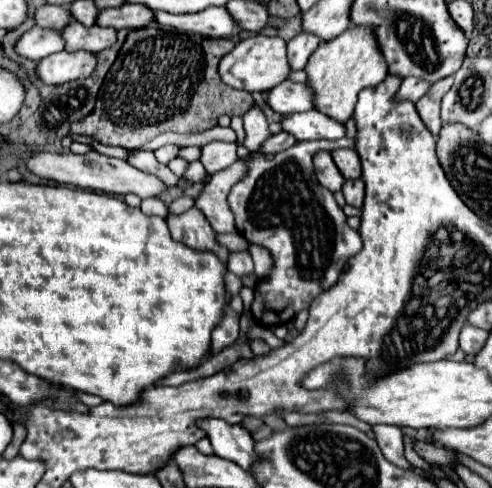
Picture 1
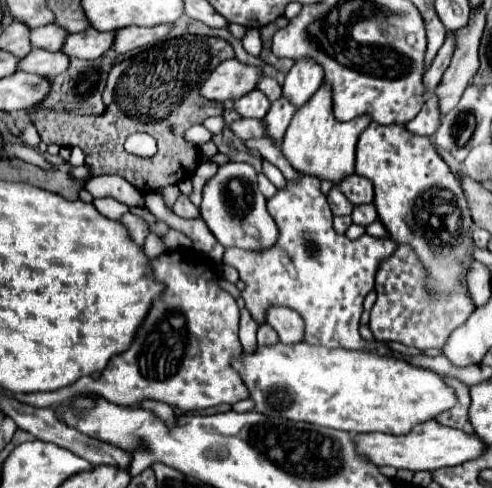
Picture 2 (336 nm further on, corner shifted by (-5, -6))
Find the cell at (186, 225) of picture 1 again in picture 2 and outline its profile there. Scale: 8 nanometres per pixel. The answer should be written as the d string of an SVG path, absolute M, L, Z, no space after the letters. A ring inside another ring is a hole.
M171 251L155 257L155 279L165 283L167 289L161 299L155 299L129 351L109 363L99 379L81 377L55 393L21 393L13 397L35 407L55 407L81 393L97 393L111 403L127 407L135 407L143 399L155 399L183 413L249 399L249 389L231 365L231 359L243 353L237 335L241 313L237 301L221 289L218 272L207 271L205 266L203 259L193 253Z

